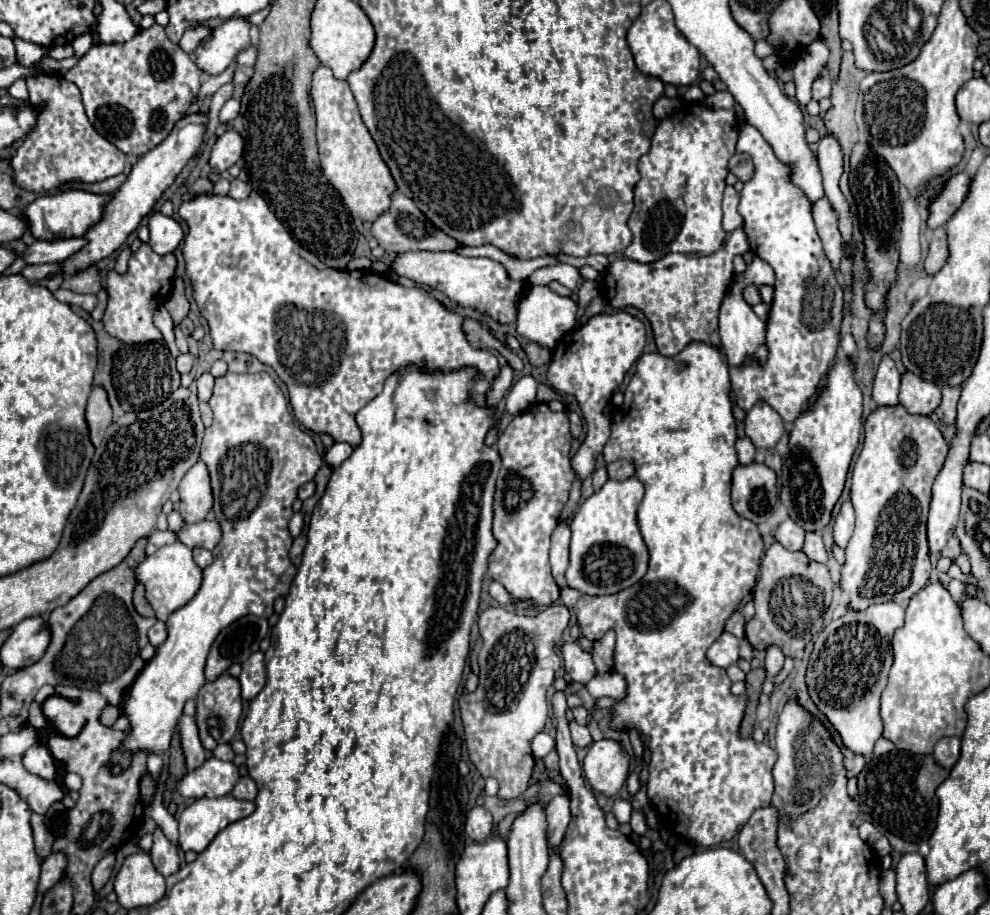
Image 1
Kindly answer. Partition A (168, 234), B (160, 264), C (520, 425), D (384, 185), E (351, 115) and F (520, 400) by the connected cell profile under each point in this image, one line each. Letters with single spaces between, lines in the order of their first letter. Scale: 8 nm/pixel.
A
B
C
D E
F

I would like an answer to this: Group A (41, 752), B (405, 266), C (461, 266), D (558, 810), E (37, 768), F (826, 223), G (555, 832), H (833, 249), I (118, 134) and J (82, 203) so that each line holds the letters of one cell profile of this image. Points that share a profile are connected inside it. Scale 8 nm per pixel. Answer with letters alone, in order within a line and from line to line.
A E
B C
D G
F H
I
J

